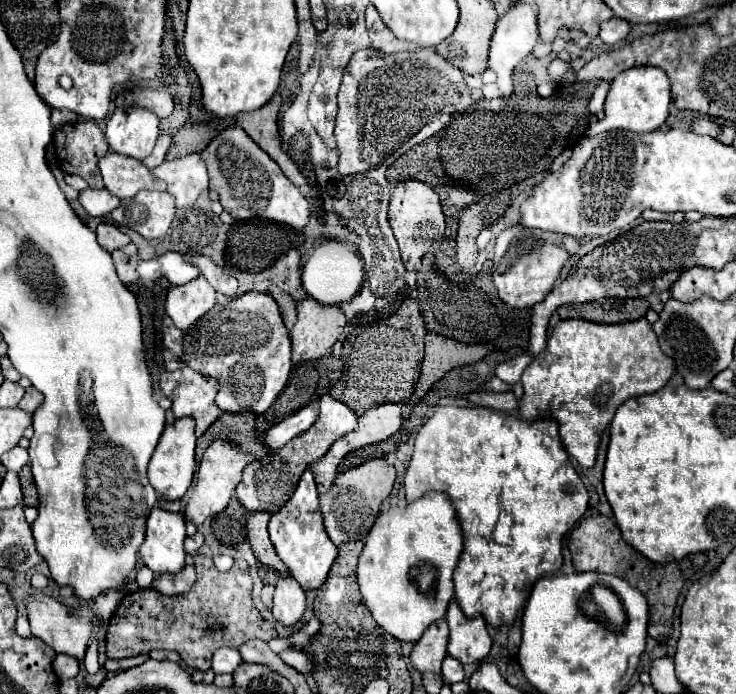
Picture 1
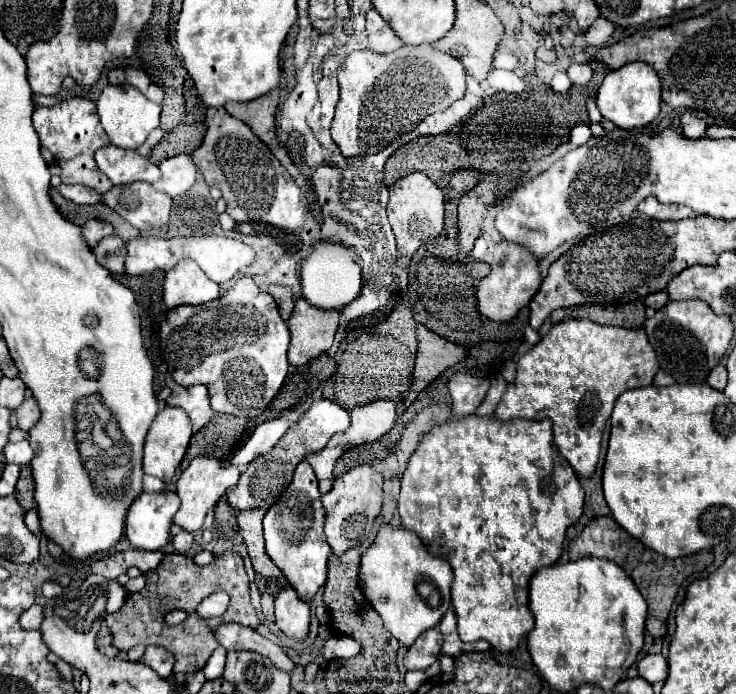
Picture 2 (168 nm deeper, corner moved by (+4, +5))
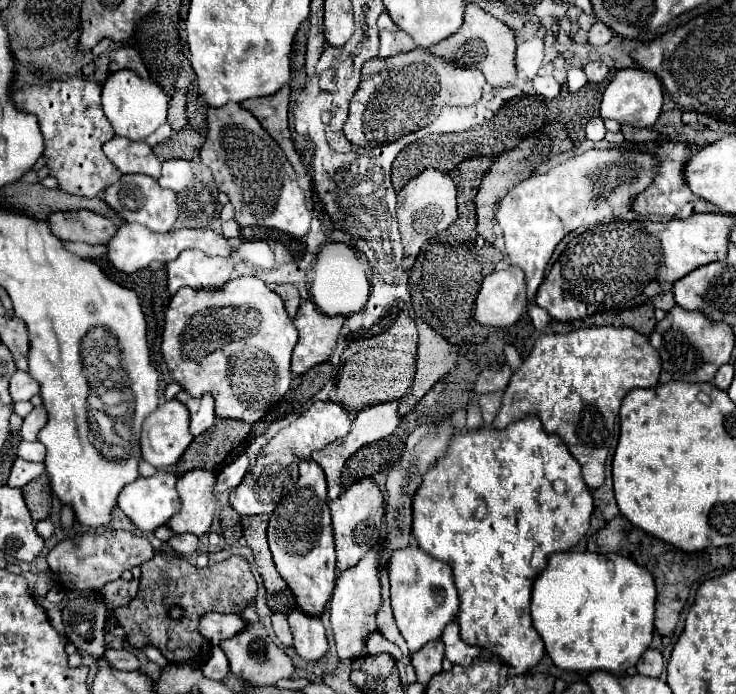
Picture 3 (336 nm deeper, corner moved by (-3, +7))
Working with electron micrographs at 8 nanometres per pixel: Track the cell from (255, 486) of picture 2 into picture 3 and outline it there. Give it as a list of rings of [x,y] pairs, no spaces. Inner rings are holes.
[[[315,401],[305,413],[301,413],[291,425],[281,429],[257,455],[255,465],[249,467],[247,475],[235,487],[229,495],[231,507],[243,517],[243,515],[261,515],[261,513],[273,513],[281,497],[285,497],[297,483],[299,473],[297,467],[301,461],[311,459],[311,453],[317,449],[327,447],[335,439],[341,439],[349,433],[351,419],[347,411],[333,403],[333,401]]]

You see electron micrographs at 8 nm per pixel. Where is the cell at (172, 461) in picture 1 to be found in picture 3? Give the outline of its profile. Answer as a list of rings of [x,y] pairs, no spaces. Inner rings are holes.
[[[171,399],[167,403],[159,405],[143,421],[143,429],[141,429],[141,455],[143,455],[145,461],[149,461],[157,469],[175,465],[177,459],[183,455],[183,451],[189,447],[191,441],[193,441],[193,435],[189,433],[189,411],[177,399]]]

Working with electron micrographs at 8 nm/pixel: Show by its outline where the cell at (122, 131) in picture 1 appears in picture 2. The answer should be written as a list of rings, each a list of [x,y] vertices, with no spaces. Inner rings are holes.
[[[108,85],[102,91],[102,95],[100,95],[96,105],[98,105],[98,117],[102,121],[102,127],[104,127],[106,135],[110,137],[110,143],[116,145],[116,147],[124,147],[124,149],[136,151],[146,141],[148,133],[158,127],[160,105],[152,103],[138,89],[132,89],[128,85],[126,87]]]

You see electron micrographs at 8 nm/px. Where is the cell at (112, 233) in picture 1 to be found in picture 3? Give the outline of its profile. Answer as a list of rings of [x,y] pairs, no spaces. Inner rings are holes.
[[[57,211],[47,217],[51,233],[63,241],[83,241],[89,245],[105,245],[117,231],[111,219],[93,211]]]

